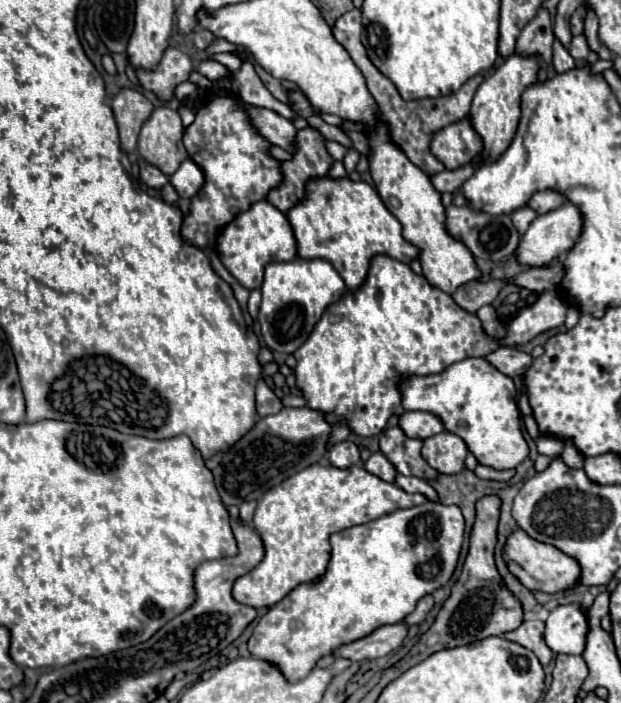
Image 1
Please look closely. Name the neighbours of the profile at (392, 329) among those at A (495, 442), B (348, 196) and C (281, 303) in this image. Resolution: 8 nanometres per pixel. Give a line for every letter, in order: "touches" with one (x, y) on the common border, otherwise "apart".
A: touches (436, 373)
B: touches (370, 264)
C: touches (319, 320)

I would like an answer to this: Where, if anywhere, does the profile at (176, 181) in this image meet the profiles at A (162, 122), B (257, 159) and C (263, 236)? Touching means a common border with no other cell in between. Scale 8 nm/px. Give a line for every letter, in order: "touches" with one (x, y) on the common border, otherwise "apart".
A: touches (178, 166)
B: touches (201, 172)
C: apart

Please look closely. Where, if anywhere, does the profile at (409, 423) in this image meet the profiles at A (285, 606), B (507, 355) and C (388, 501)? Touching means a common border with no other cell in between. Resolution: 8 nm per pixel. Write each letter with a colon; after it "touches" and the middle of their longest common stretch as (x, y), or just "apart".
A: apart
B: apart
C: apart

